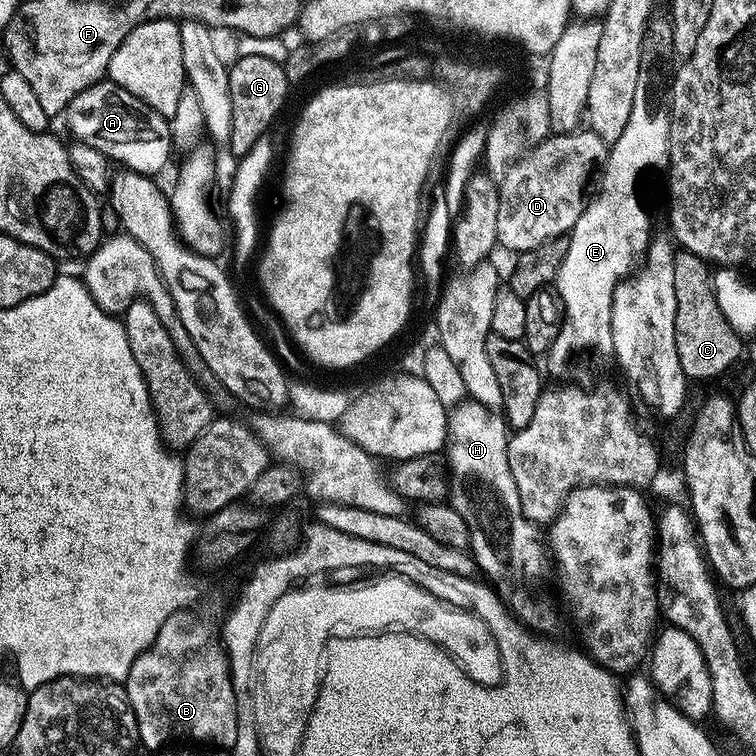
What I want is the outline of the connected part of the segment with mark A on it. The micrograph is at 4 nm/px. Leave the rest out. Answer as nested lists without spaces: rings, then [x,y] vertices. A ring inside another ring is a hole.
[[[105,78],[100,83],[90,86],[86,90],[82,90],[82,94],[75,96],[68,103],[66,119],[68,119],[68,128],[73,132],[75,139],[82,144],[88,144],[91,148],[97,148],[103,152],[109,161],[117,160],[120,166],[131,170],[134,167],[134,142],[136,142],[136,132],[144,132],[144,136],[152,136],[152,144],[172,144],[170,138],[170,130],[168,124],[162,124],[162,114],[157,112],[152,116],[146,116],[144,120],[140,120],[142,116],[142,108],[146,107],[146,102],[142,102],[138,98],[134,98],[134,94],[122,92],[117,84]]]

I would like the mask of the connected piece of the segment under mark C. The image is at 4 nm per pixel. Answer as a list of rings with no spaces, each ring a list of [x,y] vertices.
[[[683,250],[674,255],[674,298],[678,298],[678,314],[674,314],[674,330],[678,358],[689,381],[712,380],[720,376],[742,356],[742,337],[726,322],[716,301],[709,267],[693,252]]]

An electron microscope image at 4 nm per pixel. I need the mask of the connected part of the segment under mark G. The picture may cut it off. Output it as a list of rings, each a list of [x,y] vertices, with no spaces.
[[[244,56],[241,60],[231,61],[228,69],[230,101],[233,106],[233,132],[230,152],[236,158],[244,156],[258,138],[262,138],[269,131],[268,127],[276,120],[276,115],[280,112],[280,107],[284,104],[284,99],[288,96],[290,81],[284,72],[284,65],[278,59],[271,60],[268,56]]]

